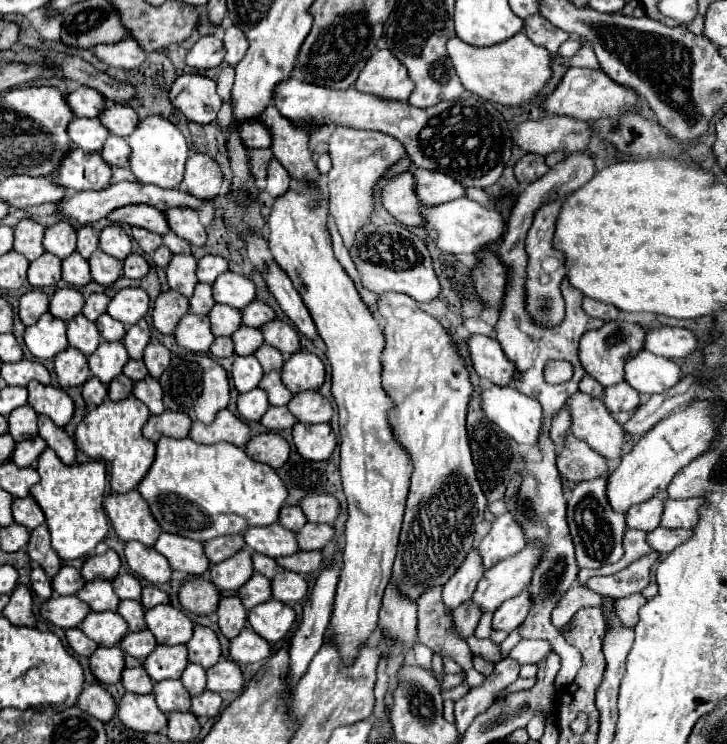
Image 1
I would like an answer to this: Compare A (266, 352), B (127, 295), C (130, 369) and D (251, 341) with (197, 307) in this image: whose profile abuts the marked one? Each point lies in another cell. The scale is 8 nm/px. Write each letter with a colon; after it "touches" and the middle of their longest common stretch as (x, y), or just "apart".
A: apart
B: apart
C: apart
D: apart

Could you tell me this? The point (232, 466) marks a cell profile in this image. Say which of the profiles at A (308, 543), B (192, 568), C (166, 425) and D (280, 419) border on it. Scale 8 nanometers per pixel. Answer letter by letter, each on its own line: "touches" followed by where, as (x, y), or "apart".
A: apart
B: touches (184, 536)
C: touches (171, 437)
D: apart

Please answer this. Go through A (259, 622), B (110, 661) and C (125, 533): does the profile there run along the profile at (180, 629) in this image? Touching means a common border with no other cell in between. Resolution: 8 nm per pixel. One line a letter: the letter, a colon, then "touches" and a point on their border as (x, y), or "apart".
A: apart
B: apart
C: apart

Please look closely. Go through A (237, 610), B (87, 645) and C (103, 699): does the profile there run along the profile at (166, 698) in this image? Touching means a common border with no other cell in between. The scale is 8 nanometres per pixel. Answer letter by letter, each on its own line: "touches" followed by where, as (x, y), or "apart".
A: apart
B: apart
C: apart

